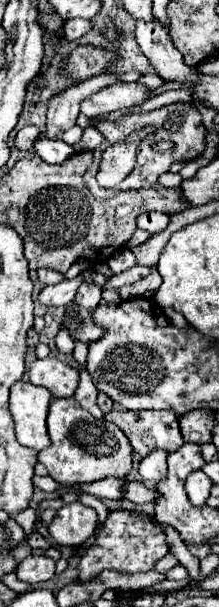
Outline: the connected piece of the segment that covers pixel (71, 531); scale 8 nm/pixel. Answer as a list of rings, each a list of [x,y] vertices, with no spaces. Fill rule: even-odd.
[[[81,503],[66,504],[56,511],[56,517],[48,525],[50,537],[58,545],[76,547],[86,543],[96,533],[96,511]]]

